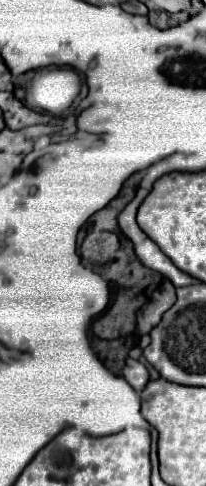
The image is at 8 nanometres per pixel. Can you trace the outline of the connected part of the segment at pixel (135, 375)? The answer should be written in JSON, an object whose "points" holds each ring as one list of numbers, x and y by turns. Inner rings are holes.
{"points":[[127,359,127,365,123,369,123,377,127,379,127,383,131,383,131,387,135,391,143,391,143,387,149,381,147,367,141,361,135,361,135,359]]}

